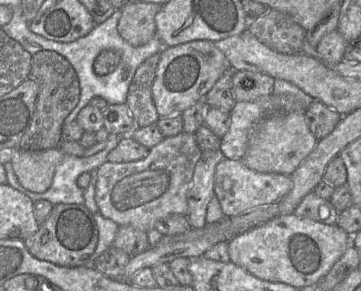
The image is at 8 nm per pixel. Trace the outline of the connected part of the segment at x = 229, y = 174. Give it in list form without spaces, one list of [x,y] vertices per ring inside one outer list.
[[[224,158],[215,169],[214,194],[225,217],[232,217],[258,206],[278,202],[291,189],[291,178],[280,173],[261,173],[248,168],[242,160]]]

